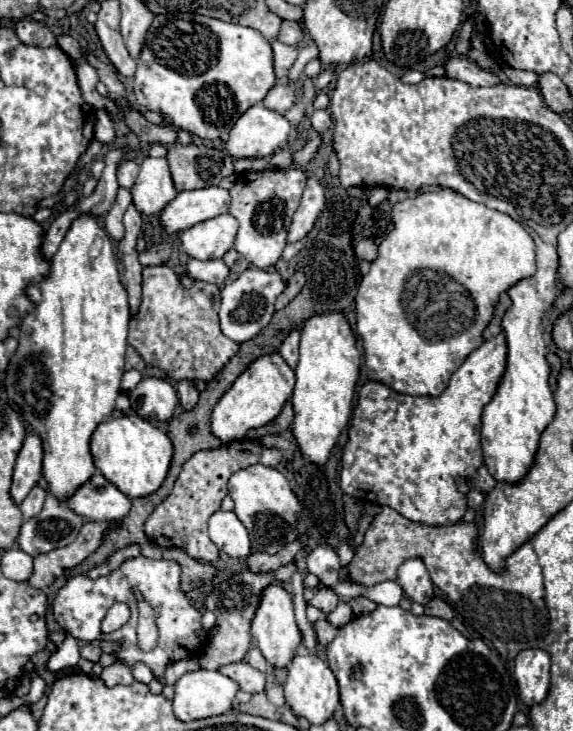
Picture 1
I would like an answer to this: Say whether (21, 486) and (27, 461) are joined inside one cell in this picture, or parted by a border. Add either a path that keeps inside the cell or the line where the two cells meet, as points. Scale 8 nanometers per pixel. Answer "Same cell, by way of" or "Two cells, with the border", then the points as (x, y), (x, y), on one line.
Same cell, by way of (31, 478)

